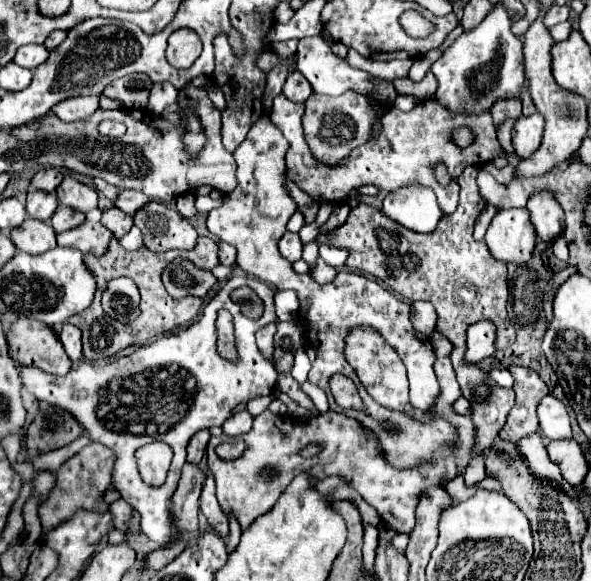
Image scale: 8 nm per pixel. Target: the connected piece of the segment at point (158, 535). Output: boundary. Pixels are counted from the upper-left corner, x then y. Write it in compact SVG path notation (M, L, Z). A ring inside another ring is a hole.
M230 277L220 291L204 307L204 313L188 329L176 335L160 337L146 347L136 349L128 357L120 357L108 365L96 365L94 361L84 361L66 375L54 377L38 371L36 367L20 367L24 385L28 391L50 405L58 405L80 421L92 441L98 441L116 451L118 459L114 465L114 489L122 493L142 517L142 533L156 545L168 547L176 541L178 529L172 525L170 499L178 487L182 465L186 463L186 445L194 433L214 425L222 425L230 415L238 411L240 405L254 397L272 395L276 387L278 373L274 365L258 351L254 333L276 319L274 313L274 289L258 279L250 277ZM240 285L252 287L264 301L264 315L260 319L248 319L242 315L238 303L230 299L230 291ZM220 309L228 309L234 317L236 331L236 351L238 361L226 363L220 353L216 353L214 321ZM102 391L104 391L104 419L102 419ZM164 441L172 447L174 459L168 471L168 479L160 487L152 487L142 481L134 453L138 447Z

